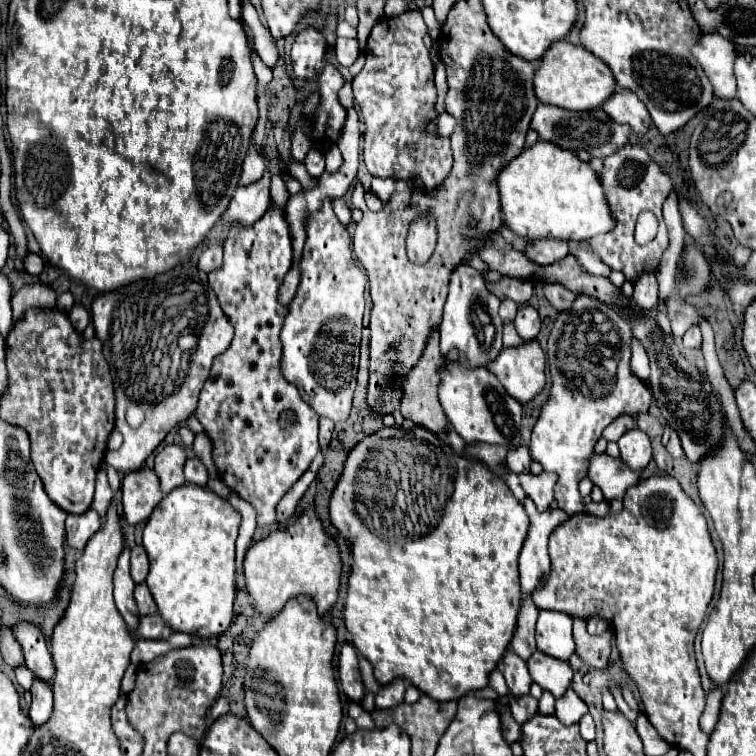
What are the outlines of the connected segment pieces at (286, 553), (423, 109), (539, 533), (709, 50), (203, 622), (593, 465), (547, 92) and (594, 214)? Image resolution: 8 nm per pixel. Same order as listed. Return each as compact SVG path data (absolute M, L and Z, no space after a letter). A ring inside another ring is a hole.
M314 507L306 509L300 519L294 521L294 525L288 525L288 529L272 531L268 537L256 541L246 551L242 563L250 605L258 615L266 619L276 617L282 607L298 595L310 597L318 607L318 615L324 617L338 597L340 567L342 563L338 547L324 533Z
M406 11L396 17L384 17L380 23L374 25L370 37L368 37L368 49L366 49L366 63L364 69L354 77L354 97L356 103L362 109L366 131L364 131L364 163L372 175L378 177L390 177L394 181L404 179L422 179L424 181L424 193L428 197L434 195L436 187L442 185L454 165L450 139L440 137L436 133L438 125L438 113L434 109L436 103L436 85L434 85L434 65L430 59L430 51L424 45L426 35L426 23L422 19L420 11Z
M526 497L522 505L530 517L530 533L524 541L518 559L518 569L520 569L522 593L532 593L534 585L538 585L538 581L542 581L546 573L550 573L550 557L548 557L550 533L558 525L562 525L568 519L568 515L562 509L538 511L530 497Z
M704 33L692 47L692 55L702 65L716 97L736 97L736 81L732 71L736 47L730 41L718 33Z
M180 485L178 489L164 495L158 507L146 521L142 531L142 545L150 559L150 573L146 585L156 601L158 613L174 633L188 633L196 639L208 641L230 625L232 621L232 603L236 595L234 581L234 545L238 537L240 513L208 487L198 485Z
M592 453L586 477L602 489L608 501L612 501L622 499L626 489L638 483L640 473L634 473L626 463L610 457L608 453Z
M554 41L544 57L538 61L538 69L534 73L534 95L544 105L562 107L568 111L584 111L600 107L614 93L614 75L608 65L594 57L582 45L572 45L568 41Z
M538 139L536 145L522 149L508 165L498 171L498 191L504 225L520 237L526 239L560 239L560 241L588 241L600 233L608 233L614 227L610 217L602 187L598 185L598 175L594 169L580 161L578 155L570 149L562 149L550 141Z

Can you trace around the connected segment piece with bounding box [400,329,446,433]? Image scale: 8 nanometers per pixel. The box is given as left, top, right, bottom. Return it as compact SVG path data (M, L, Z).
M434 329L426 341L426 349L420 357L420 361L408 371L406 377L402 377L402 401L400 401L400 411L404 419L408 419L414 425L422 425L434 433L446 431L446 415L442 413L442 405L438 405L438 377L434 377L438 365L446 361L446 357L438 349L438 329Z

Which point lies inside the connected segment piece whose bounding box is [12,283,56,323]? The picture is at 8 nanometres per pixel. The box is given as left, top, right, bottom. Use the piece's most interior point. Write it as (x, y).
(38, 296)

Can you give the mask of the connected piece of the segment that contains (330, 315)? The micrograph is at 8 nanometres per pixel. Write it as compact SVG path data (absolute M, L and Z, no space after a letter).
M328 199L324 201L322 209L308 219L308 237L306 237L300 267L302 267L302 281L296 291L296 297L290 303L290 317L286 317L282 333L280 333L280 341L282 341L280 371L286 381L298 387L302 399L320 417L328 417L334 423L344 423L352 411L352 397L354 397L356 377L358 377L366 275L354 259L348 231L334 215Z

